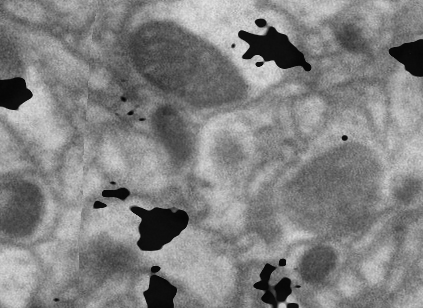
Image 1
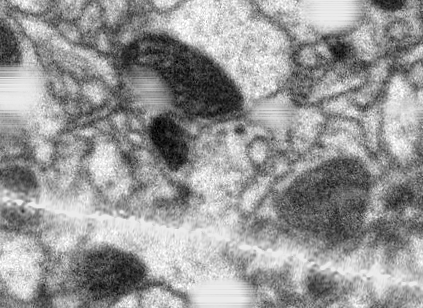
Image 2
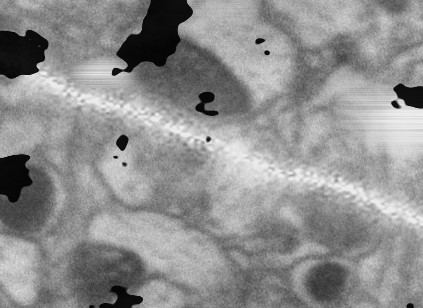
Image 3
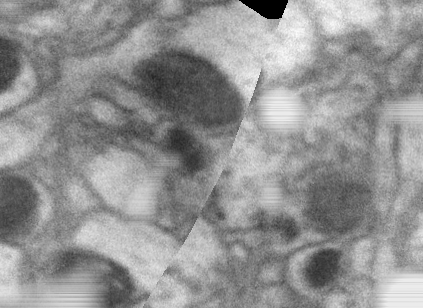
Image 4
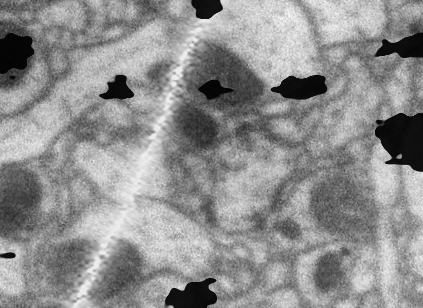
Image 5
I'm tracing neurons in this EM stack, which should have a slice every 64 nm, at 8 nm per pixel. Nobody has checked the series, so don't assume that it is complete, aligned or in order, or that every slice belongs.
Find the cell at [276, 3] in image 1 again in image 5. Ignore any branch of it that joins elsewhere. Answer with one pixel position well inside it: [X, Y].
[346, 4]

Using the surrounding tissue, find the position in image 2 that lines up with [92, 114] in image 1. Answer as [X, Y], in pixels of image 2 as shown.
[84, 125]

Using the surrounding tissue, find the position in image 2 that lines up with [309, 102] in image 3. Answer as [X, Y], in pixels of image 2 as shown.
[306, 101]

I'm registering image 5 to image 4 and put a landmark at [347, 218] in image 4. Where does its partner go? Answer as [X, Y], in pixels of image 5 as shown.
[348, 217]

